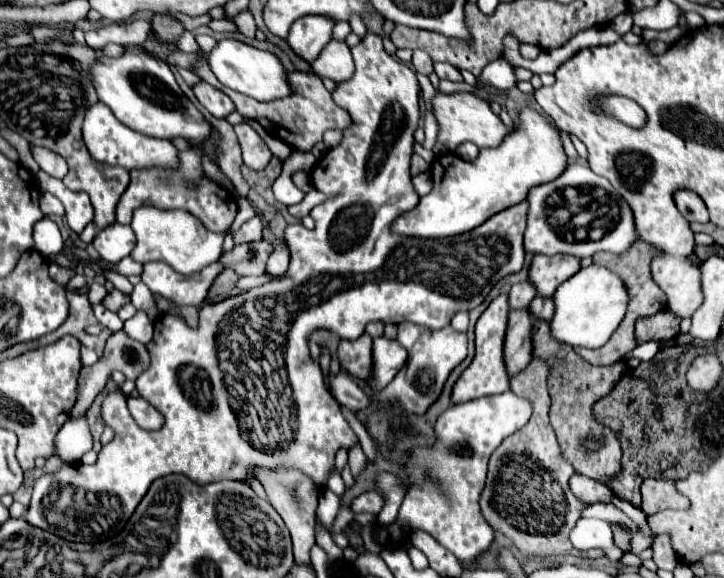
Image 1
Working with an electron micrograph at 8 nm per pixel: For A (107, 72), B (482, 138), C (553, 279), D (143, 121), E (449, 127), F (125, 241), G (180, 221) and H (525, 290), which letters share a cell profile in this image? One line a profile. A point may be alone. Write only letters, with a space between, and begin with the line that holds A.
A D
B E
C
F
G
H

